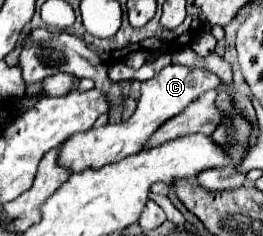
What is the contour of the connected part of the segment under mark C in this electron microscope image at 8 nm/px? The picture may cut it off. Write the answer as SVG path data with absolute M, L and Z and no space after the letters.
M168 65L154 79L148 79L142 83L142 97L138 101L134 115L128 121L108 123L108 125L98 127L98 129L90 129L90 131L82 131L78 135L72 135L64 143L64 147L58 155L60 157L58 161L62 161L64 167L78 173L78 171L84 171L88 167L98 169L106 163L120 161L126 155L138 153L160 125L164 125L174 115L182 113L202 93L206 93L210 89L218 89L218 87L220 87L220 79L214 73L208 73L204 69L188 69L184 65Z

